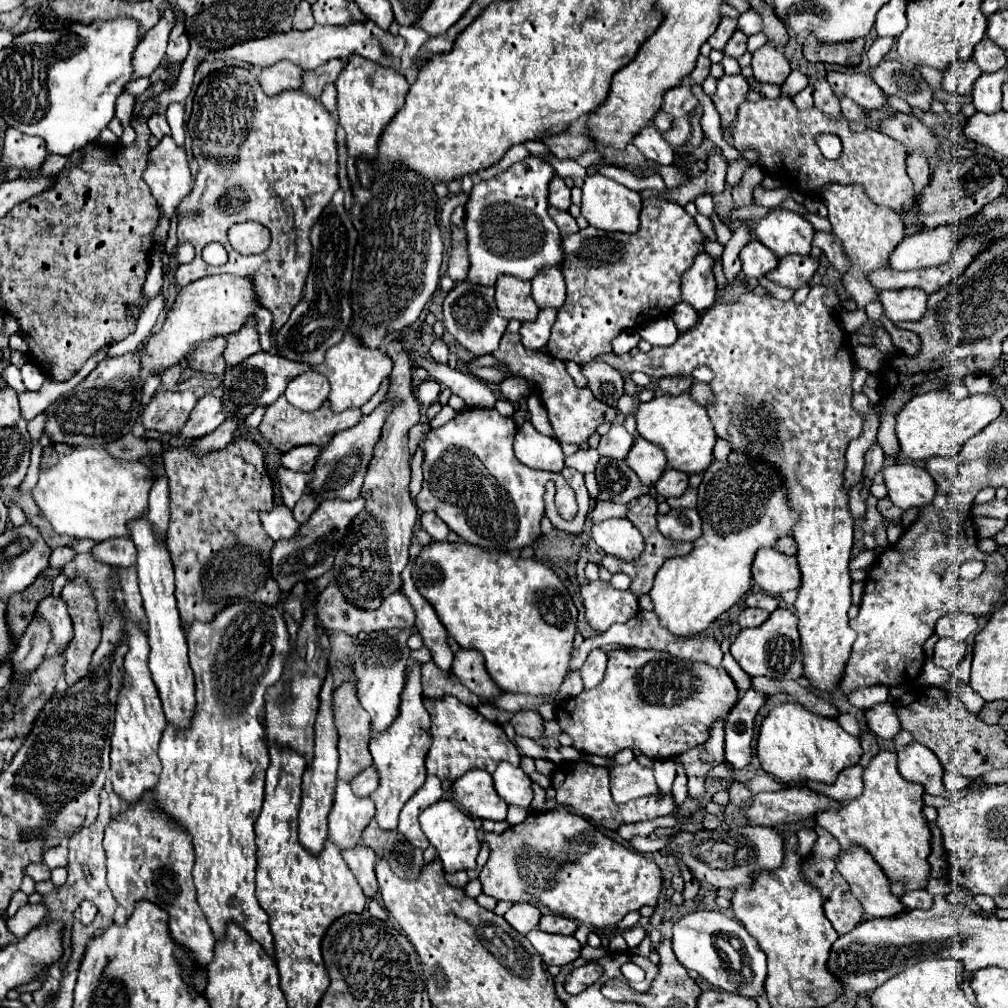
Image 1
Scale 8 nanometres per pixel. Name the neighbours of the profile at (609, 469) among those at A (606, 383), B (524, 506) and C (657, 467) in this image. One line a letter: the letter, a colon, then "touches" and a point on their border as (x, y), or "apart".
A: apart
B: apart
C: touches (636, 474)

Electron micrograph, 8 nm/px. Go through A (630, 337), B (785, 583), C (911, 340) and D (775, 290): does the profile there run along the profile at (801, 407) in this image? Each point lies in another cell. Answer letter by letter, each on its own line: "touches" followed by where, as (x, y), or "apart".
A: touches (621, 354)
B: touches (800, 572)
C: apart
D: touches (778, 298)

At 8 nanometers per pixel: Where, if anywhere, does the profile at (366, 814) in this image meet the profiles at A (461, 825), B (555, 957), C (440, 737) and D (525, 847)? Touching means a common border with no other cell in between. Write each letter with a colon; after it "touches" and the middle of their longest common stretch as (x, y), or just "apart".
A: apart
B: apart
C: apart
D: apart

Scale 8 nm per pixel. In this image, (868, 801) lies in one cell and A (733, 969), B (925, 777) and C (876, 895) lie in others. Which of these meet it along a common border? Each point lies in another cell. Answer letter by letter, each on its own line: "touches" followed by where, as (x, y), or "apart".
A: apart
B: touches (905, 778)
C: touches (872, 857)

